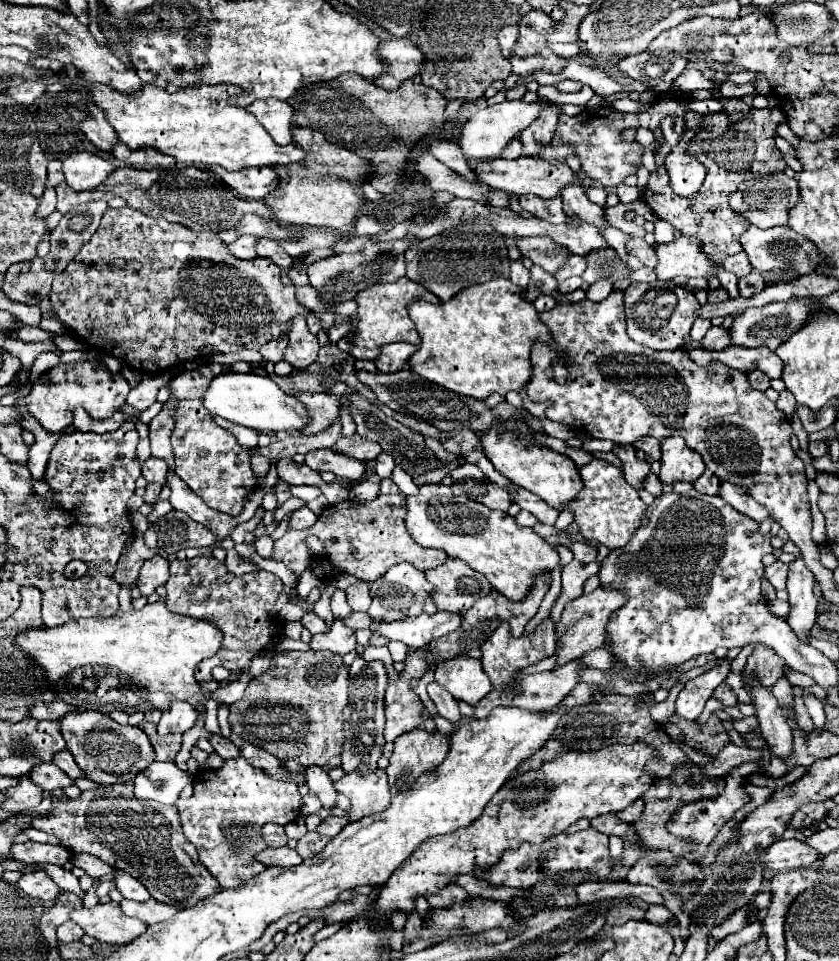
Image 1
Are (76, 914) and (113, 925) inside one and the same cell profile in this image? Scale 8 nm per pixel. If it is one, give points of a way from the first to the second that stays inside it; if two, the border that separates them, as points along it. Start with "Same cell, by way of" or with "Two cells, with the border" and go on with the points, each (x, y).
Same cell, by way of (108, 925)

